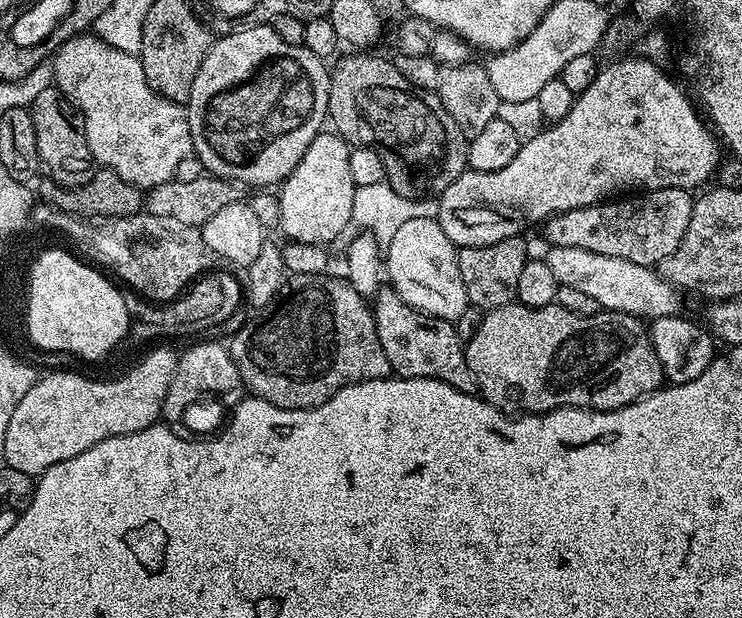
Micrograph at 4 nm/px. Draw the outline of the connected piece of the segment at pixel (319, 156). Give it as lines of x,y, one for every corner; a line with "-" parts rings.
322,130
306,146
306,154
302,154
298,166
279,185
279,231
285,232
289,241
328,246
335,236
343,234
344,227
352,224
357,187
354,178
350,178
349,151
348,141
335,131

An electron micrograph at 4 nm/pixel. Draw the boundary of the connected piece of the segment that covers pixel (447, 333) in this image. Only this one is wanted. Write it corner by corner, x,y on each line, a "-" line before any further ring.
391,286
381,287
376,292
371,310
378,330
378,342
382,342
382,350
386,350
386,358
390,358
390,366
397,377
437,380
471,396
479,393
480,387
474,378
474,370
470,370
464,357
465,345
457,334
453,321
419,312

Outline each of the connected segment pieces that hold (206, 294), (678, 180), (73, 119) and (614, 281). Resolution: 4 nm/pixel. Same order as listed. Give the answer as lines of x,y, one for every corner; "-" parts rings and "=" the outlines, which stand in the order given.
212,270
199,277
187,290
174,300
153,302
144,299
138,292
124,292
124,301
129,317
133,321
141,320
144,324
157,324
160,328
216,328
224,324
242,304
242,284
228,272
=
636,54
629,60
616,60
605,68
603,65
597,71
594,82
590,82
590,86
586,86
586,90
577,95
570,114
544,126
534,138
523,141
518,154
514,154
513,160
507,166
502,166
502,170
469,170
450,182
450,186
446,186
446,190
438,197
438,219
442,230
446,230
446,238
450,238
457,249
486,246
502,242
502,238
527,233
531,224
539,225
558,212
599,204
621,194
653,188
696,190
707,185
707,180
711,176
713,179
722,163
721,141
702,119
689,93
684,93
660,67
657,61
641,58
=
55,87
42,90
38,98
30,106
34,118
34,134
38,134
38,154
41,165
48,168
47,175
54,182
58,182
64,188
77,188
98,171
92,158
92,151
86,142
86,130
80,113
72,107
72,103
66,99
=
551,246
547,251
547,262
559,286
582,290
590,298
595,298
601,309
639,318
674,316
681,311
680,289
665,280
655,267
626,262
626,258
610,258
610,254
594,254
594,250
582,250
578,246

